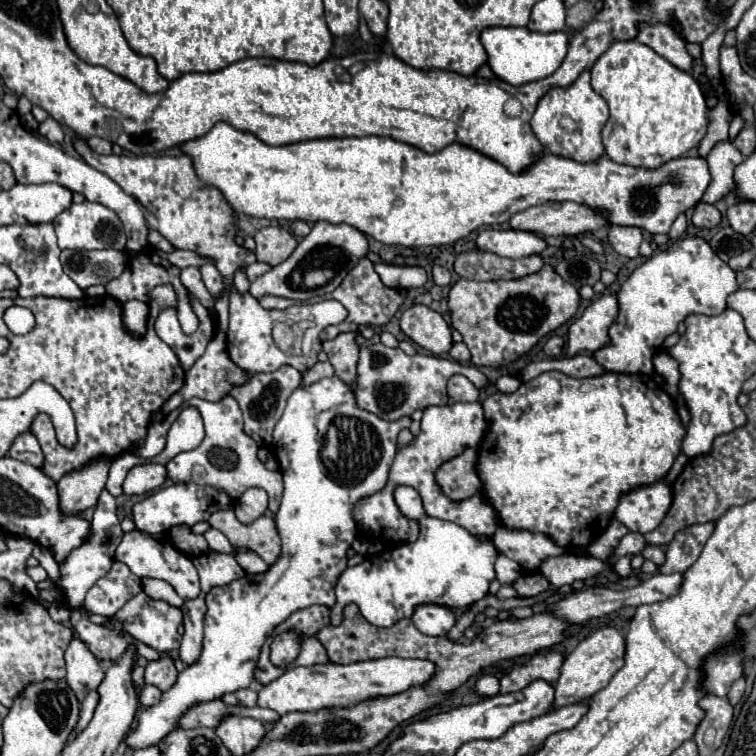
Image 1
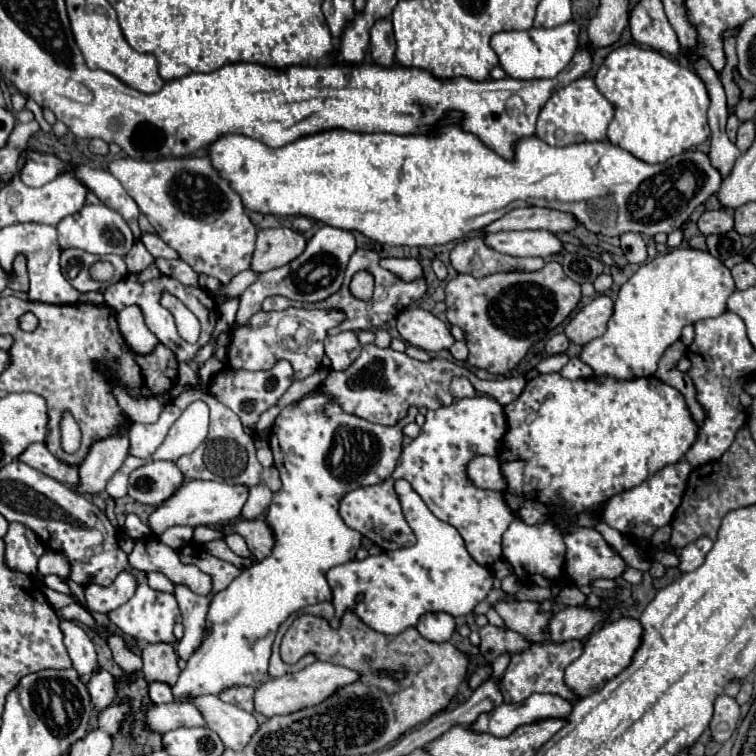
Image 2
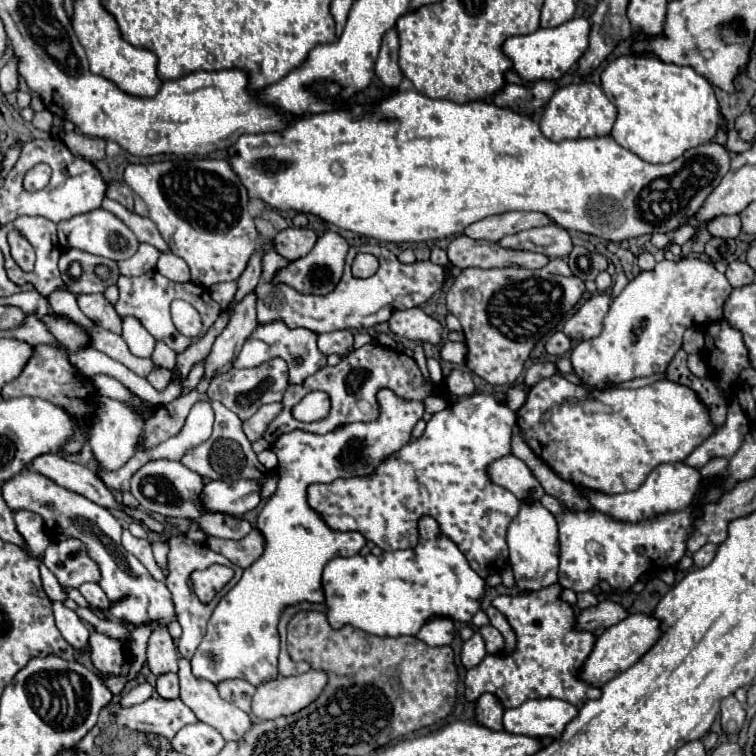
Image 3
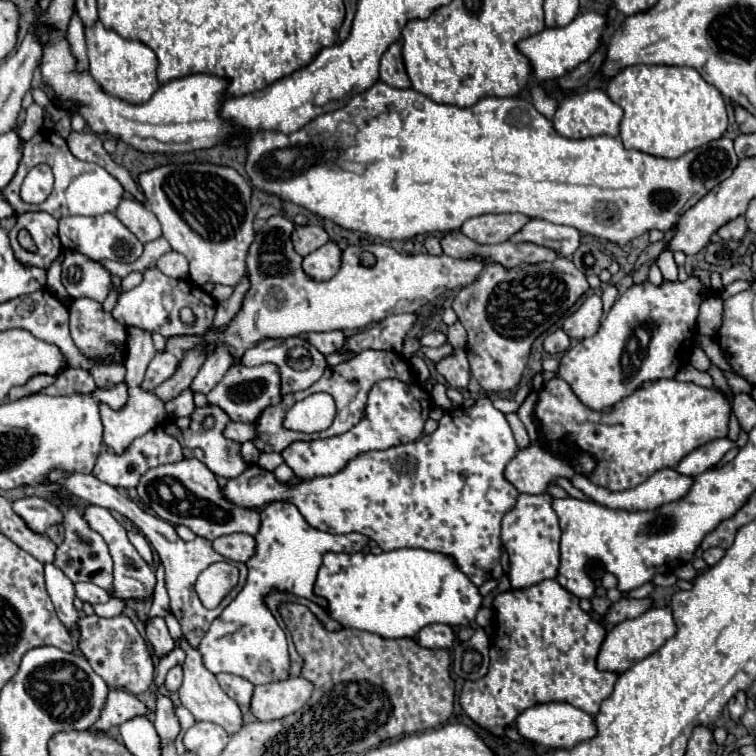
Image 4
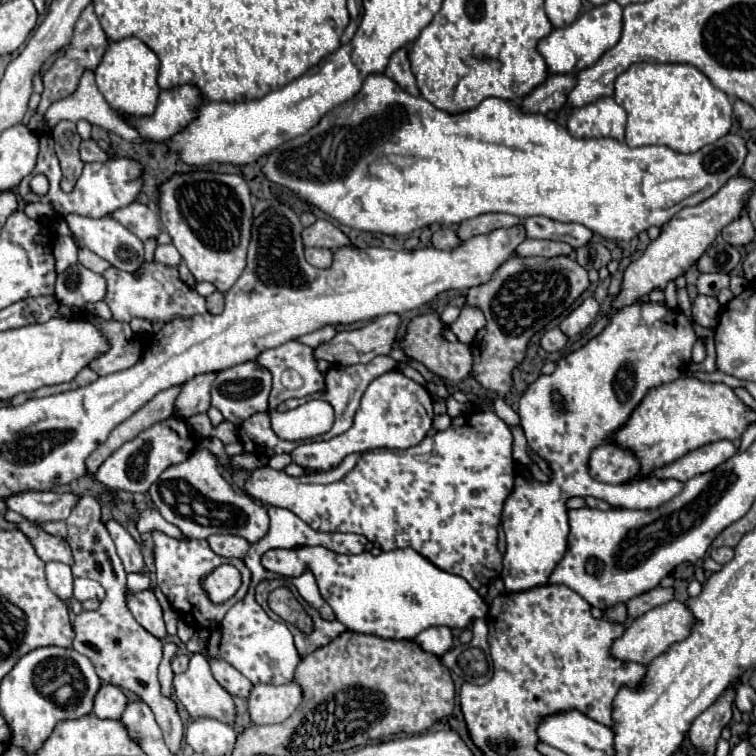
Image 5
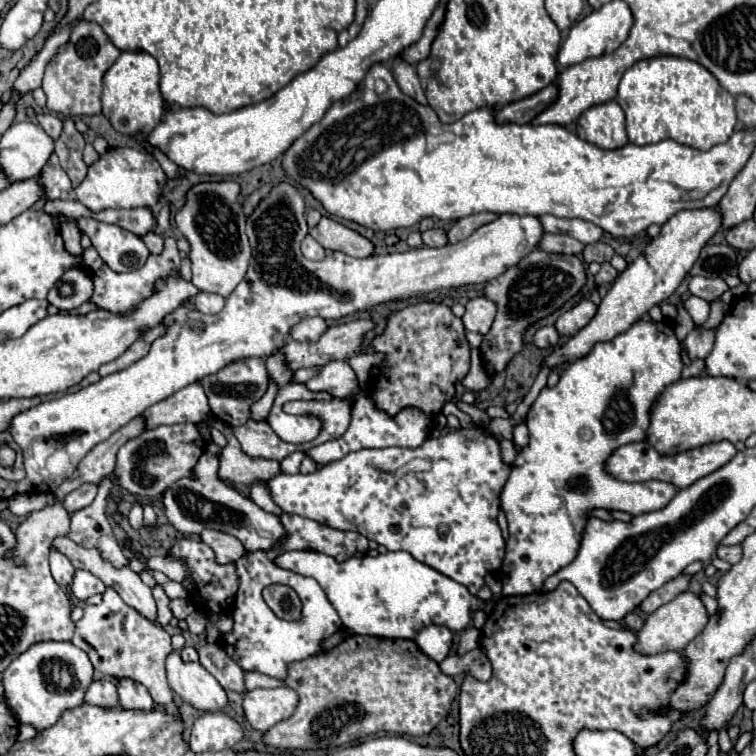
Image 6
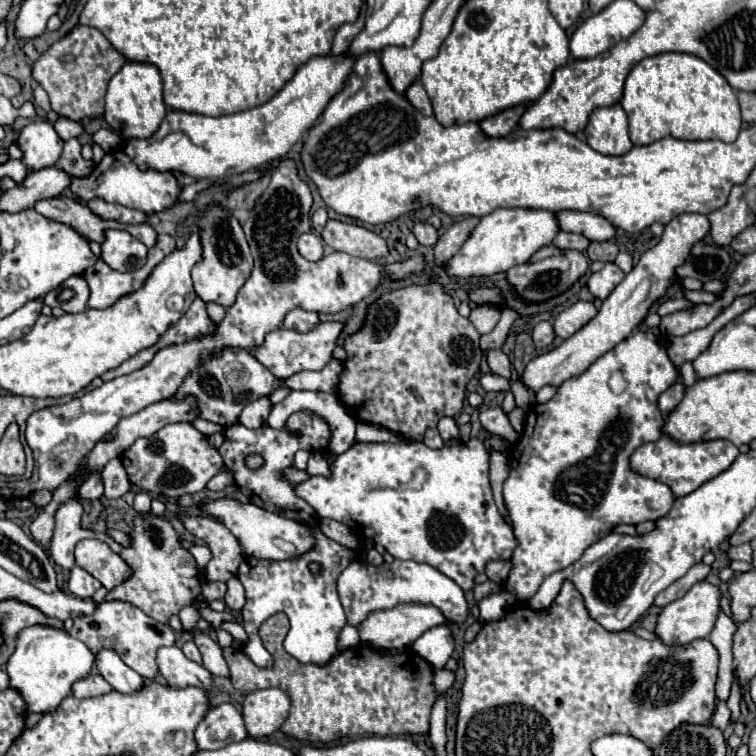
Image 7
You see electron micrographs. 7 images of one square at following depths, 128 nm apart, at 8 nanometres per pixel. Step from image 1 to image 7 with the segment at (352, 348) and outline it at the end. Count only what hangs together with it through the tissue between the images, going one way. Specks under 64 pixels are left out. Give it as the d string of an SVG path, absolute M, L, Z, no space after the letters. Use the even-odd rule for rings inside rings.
M294 308L286 314L284 318L284 328L294 328L294 330L300 330L300 332L308 332L312 330L316 324L318 324L318 314L316 312L308 312L308 310L302 310L302 308Z

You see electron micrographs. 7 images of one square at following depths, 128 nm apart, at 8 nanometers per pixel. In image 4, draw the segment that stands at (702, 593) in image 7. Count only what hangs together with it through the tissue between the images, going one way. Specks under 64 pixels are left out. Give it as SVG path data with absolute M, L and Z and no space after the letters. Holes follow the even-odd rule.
M670 606L650 608L648 612L644 612L638 618L624 620L608 632L608 636L600 648L600 654L598 654L598 668L600 670L612 670L612 672L626 672L636 662L640 662L642 658L656 652L668 638L672 638L676 634L676 630L678 628L676 628Z

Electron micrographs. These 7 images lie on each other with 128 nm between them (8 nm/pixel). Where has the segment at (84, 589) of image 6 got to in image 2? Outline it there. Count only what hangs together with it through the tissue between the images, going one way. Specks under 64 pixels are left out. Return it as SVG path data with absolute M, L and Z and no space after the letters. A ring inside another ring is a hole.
M122 572L118 576L116 582L112 582L110 586L96 586L96 584L88 584L86 592L86 608L92 612L102 612L108 614L112 610L116 610L118 606L126 604L134 592L136 592L136 580L132 578L132 574Z

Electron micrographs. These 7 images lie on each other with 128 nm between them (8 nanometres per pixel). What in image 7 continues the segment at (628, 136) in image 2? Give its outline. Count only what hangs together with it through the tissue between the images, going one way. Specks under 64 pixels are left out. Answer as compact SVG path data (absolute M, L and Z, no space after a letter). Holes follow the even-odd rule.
M668 52L644 58L626 78L622 108L630 120L632 144L652 144L672 136L682 140L734 142L742 128L736 90L708 62L694 54Z

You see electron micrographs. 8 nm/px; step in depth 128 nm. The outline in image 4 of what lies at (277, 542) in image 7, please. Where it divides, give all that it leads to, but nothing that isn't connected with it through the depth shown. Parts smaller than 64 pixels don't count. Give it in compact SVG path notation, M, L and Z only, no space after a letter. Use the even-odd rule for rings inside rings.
M184 458L174 464L152 468L152 472L146 472L140 478L140 484L136 490L140 500L146 506L150 506L162 520L170 524L184 524L196 536L202 536L208 540L234 534L234 532L256 536L256 532L260 530L260 512L256 508L244 508L230 502L224 496L216 480L216 474L204 462L196 458L190 458L190 460Z

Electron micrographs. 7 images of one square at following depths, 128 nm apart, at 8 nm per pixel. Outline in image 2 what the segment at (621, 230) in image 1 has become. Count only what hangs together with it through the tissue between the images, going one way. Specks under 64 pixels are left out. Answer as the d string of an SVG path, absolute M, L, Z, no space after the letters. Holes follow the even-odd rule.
M628 232L628 234L620 236L620 248L622 248L624 256L628 258L628 262L632 262L632 264L644 264L648 260L646 244L640 234Z

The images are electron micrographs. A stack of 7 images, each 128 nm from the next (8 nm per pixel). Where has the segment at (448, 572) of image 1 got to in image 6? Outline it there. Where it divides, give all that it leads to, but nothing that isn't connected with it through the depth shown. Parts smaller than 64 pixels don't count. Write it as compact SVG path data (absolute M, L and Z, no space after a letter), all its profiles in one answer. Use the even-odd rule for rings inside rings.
M304 550L284 552L280 558L276 558L276 564L318 580L328 600L340 614L344 628L352 630L354 634L412 640L416 632L428 624L464 630L472 620L472 612L484 608L484 602L472 596L466 586L414 560L408 552L386 552L374 558L362 556L336 562L326 554Z

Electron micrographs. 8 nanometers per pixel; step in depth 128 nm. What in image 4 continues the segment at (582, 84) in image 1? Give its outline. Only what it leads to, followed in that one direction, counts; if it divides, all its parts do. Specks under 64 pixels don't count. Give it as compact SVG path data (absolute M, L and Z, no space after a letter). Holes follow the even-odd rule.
M588 90L588 92L566 96L560 102L552 122L554 122L556 132L560 132L566 138L590 138L590 136L600 136L600 134L608 134L616 138L620 132L622 118L624 118L624 110L612 100L608 100L608 94L604 90Z

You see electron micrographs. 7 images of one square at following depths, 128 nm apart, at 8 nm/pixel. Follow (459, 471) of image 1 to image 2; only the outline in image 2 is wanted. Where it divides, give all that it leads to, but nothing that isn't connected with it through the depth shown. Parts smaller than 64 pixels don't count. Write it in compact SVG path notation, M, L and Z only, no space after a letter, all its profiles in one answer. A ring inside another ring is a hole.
M476 456L472 464L468 464L468 478L478 486L486 490L500 490L504 492L508 482L504 474L500 472L500 458L492 456Z

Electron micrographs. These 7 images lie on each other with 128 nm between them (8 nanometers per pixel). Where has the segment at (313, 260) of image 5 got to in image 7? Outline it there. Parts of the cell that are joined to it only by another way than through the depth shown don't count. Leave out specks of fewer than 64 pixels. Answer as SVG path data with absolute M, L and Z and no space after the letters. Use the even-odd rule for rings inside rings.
M306 232L298 238L298 252L306 260L320 260L322 258L322 238L314 232Z

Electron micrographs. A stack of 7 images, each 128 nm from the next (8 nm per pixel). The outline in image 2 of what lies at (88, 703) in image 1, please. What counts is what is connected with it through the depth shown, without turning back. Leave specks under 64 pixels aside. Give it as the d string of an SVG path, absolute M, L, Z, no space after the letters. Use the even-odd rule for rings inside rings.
M98 668L88 682L88 690L92 696L92 704L98 710L104 710L112 706L118 698L118 678L114 678L108 670Z

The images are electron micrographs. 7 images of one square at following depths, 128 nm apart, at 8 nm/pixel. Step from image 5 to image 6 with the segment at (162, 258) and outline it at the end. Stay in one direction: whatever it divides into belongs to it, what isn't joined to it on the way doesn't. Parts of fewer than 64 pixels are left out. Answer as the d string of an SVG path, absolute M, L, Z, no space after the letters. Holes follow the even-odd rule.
M148 232L148 234L144 234L144 236L142 236L142 240L144 240L144 244L148 246L148 250L150 250L152 254L160 252L160 248L164 246L164 238L162 238L162 236L158 236L156 232Z

